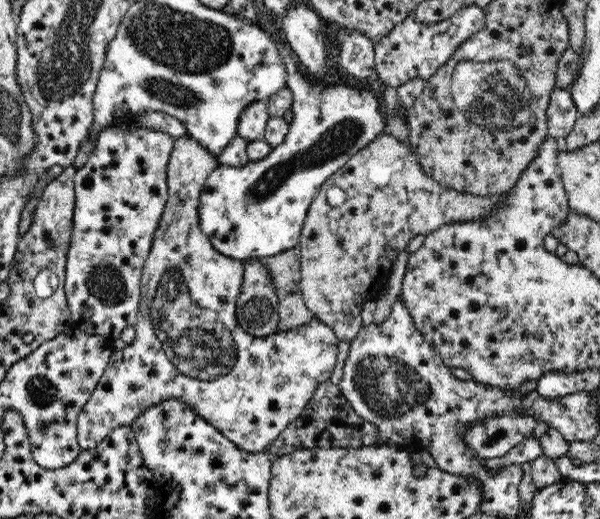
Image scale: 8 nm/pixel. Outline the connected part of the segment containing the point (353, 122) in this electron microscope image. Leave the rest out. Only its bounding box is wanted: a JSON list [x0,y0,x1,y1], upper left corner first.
[198,47,387,261]

